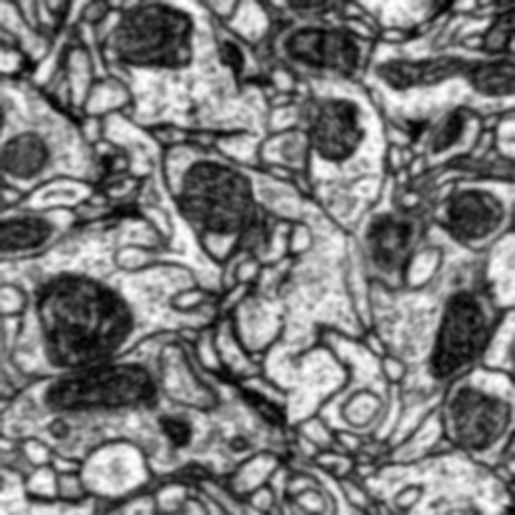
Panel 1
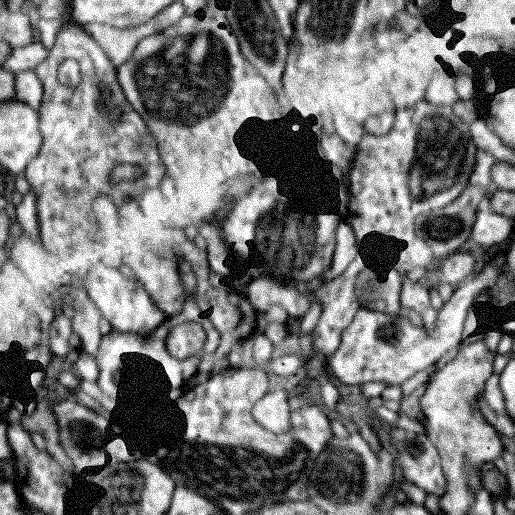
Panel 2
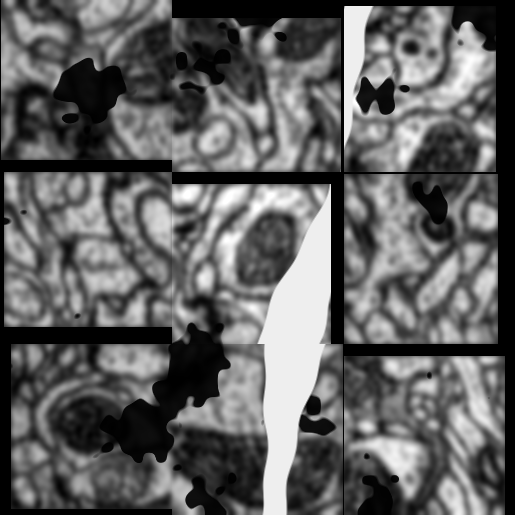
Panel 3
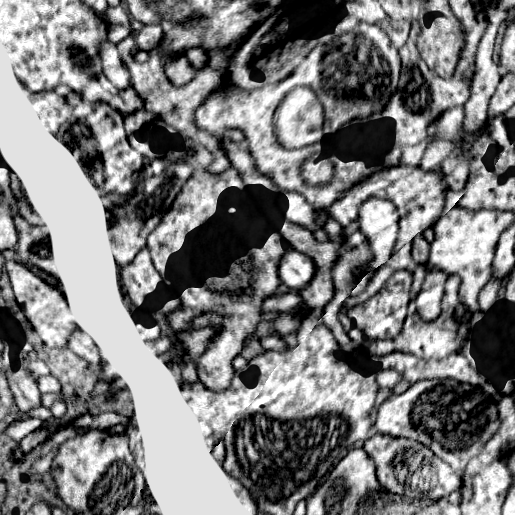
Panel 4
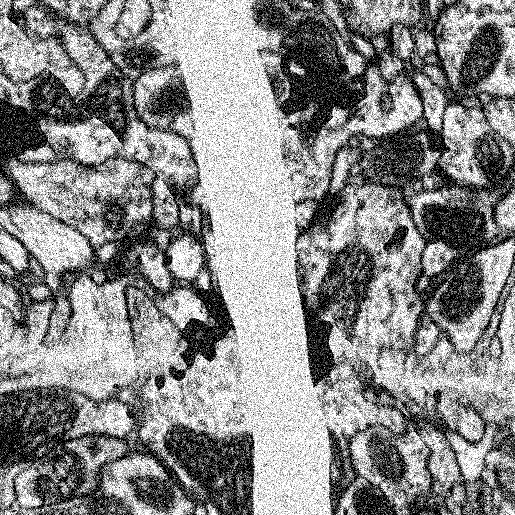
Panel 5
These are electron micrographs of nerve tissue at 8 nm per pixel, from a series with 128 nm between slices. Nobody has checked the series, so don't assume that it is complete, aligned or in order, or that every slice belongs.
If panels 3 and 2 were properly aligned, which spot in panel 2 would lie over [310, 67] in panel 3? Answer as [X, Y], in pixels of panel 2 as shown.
[334, 46]

